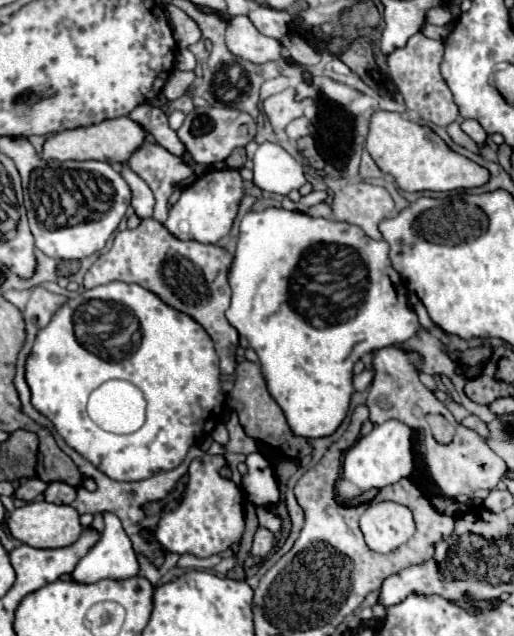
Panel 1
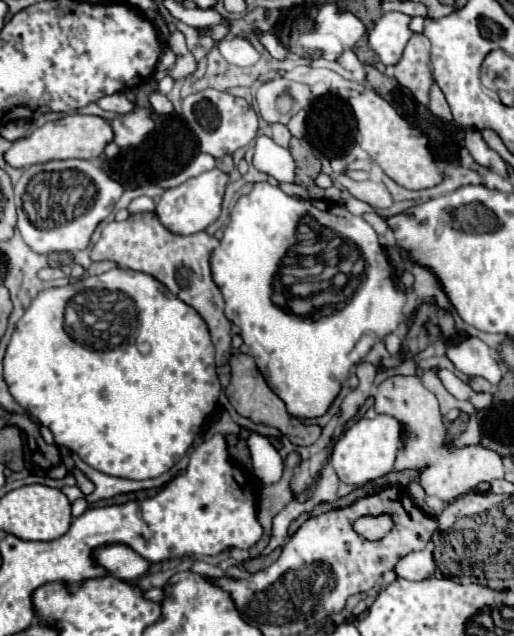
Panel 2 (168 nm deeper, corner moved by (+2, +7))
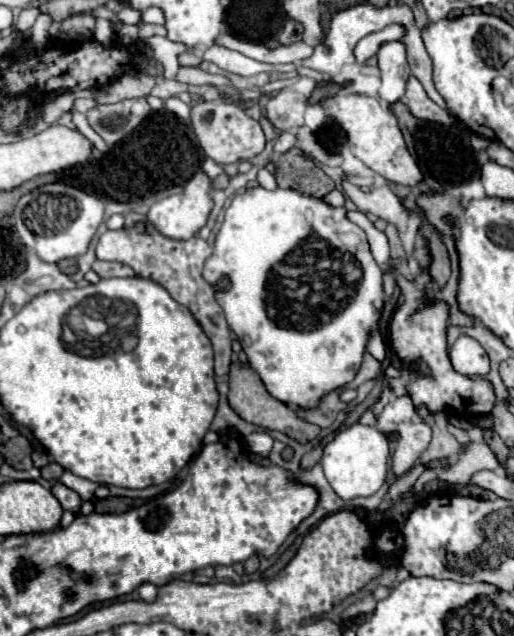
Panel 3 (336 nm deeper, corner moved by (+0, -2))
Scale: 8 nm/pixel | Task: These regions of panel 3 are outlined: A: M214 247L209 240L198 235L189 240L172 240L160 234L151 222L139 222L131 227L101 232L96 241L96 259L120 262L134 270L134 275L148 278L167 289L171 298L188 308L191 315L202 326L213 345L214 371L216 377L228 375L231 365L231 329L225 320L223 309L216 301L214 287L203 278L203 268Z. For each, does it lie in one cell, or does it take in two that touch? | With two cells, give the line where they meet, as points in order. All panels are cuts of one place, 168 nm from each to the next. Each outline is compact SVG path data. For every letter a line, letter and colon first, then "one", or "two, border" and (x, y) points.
A: one

